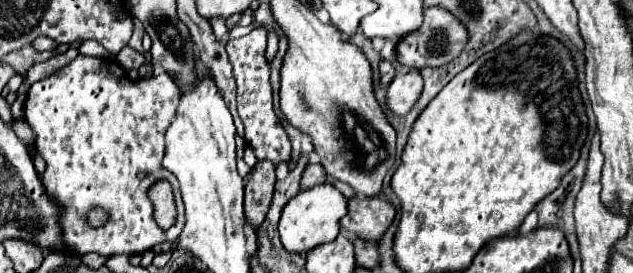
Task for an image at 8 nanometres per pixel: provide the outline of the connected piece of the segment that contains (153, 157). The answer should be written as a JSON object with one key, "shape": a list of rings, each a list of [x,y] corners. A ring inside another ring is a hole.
{"shape":[[[78,55],[62,71],[56,71],[54,75],[30,85],[28,99],[24,105],[24,117],[38,135],[36,149],[46,161],[46,171],[42,175],[42,181],[48,193],[64,209],[60,221],[64,227],[64,241],[72,247],[72,253],[84,255],[94,251],[106,257],[120,253],[134,255],[134,253],[144,253],[162,241],[178,239],[184,227],[184,203],[180,199],[180,187],[176,183],[176,177],[160,165],[164,157],[164,133],[176,115],[178,99],[180,99],[180,89],[168,73],[160,73],[158,77],[150,79],[130,81],[128,75],[124,75],[124,71],[116,63],[86,55]],[[140,173],[148,175],[140,179]],[[160,179],[170,181],[178,207],[178,219],[168,231],[162,231],[156,225],[152,215],[154,207],[148,199],[148,189]],[[92,207],[104,207],[110,213],[108,223],[100,229],[92,229],[86,223],[86,213]]]}

